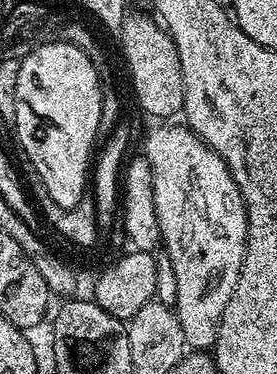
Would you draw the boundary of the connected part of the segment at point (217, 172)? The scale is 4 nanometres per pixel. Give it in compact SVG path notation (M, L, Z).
M160 123L157 129L150 130L142 153L153 167L159 166L159 161L164 161L164 170L161 173L159 170L154 177L159 186L156 191L156 212L164 219L172 216L172 226L163 230L162 245L168 248L166 261L172 266L174 279L177 280L175 315L180 320L185 342L193 350L208 351L218 339L222 315L234 295L244 266L244 253L248 250L248 206L232 178L232 172L228 170L228 164L208 148L187 124L172 124L176 123Z

